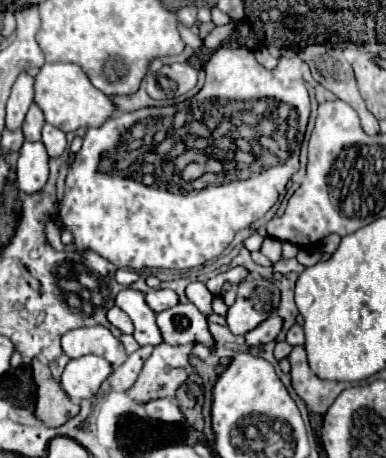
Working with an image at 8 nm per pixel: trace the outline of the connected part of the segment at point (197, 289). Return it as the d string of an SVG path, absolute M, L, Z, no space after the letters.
M191 282L185 292L187 292L189 302L193 302L203 316L209 316L213 312L213 308L211 308L213 294L207 290L207 286L203 282Z

